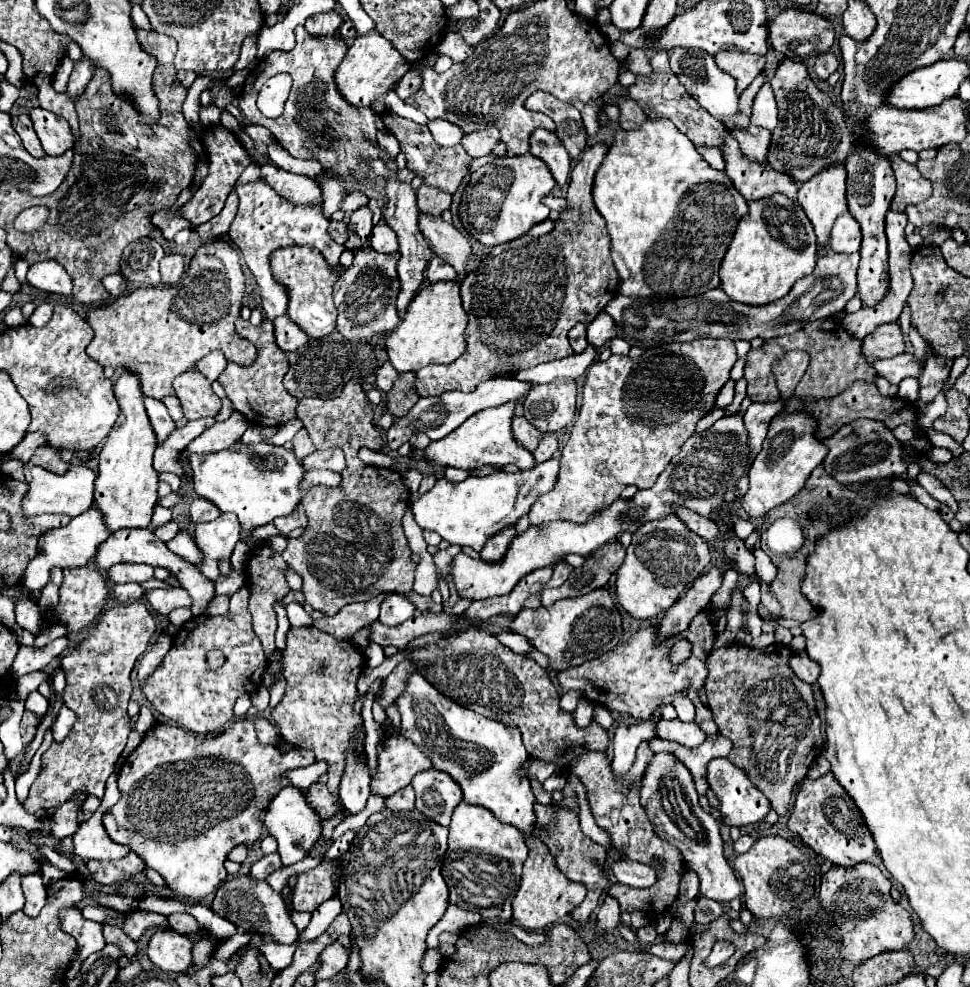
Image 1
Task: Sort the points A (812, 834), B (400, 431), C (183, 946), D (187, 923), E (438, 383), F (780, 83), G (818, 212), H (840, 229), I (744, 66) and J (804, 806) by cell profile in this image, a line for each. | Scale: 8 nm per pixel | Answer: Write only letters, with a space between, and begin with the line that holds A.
A J
B
C
D
E
F
G
H
I

